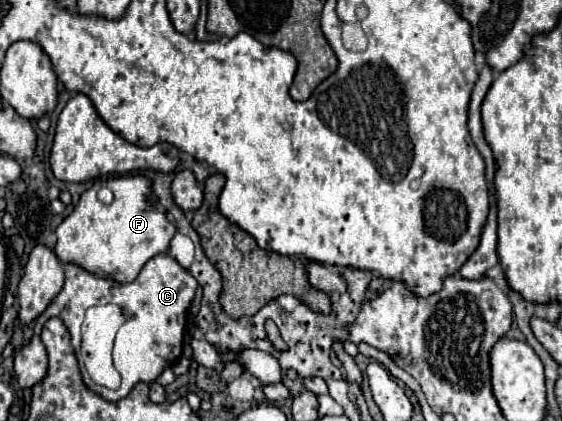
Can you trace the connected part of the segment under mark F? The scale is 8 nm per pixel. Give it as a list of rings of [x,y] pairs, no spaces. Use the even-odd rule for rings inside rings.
[[[118,176],[118,178],[98,180],[98,182],[94,182],[92,188],[82,192],[82,196],[80,196],[78,204],[74,206],[72,214],[66,216],[62,220],[62,224],[56,228],[58,242],[56,242],[54,252],[60,258],[60,262],[74,262],[74,264],[78,264],[78,266],[98,274],[98,276],[114,278],[116,282],[132,282],[138,276],[138,272],[142,270],[142,266],[152,256],[168,250],[174,232],[176,232],[176,226],[154,204],[154,198],[152,198],[152,180],[146,178],[146,176]],[[102,184],[106,184],[114,192],[114,202],[110,206],[100,204],[96,200],[96,192],[98,192],[98,188]]]

